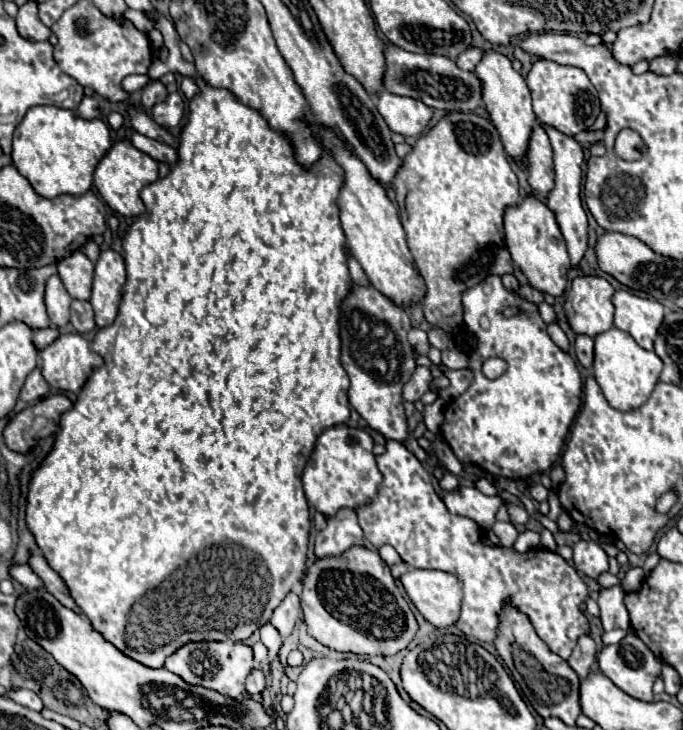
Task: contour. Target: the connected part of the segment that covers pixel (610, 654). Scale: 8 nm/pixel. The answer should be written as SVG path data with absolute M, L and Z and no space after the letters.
M627 634L619 644L605 646L599 656L597 656L601 672L625 694L643 700L643 702L653 702L653 682L661 672L661 662L655 658L655 654L639 640L635 634Z

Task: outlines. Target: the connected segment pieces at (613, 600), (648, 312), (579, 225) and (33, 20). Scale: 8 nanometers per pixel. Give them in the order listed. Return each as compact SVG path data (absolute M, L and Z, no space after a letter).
M621 586L601 590L597 602L601 608L601 622L605 630L629 628L629 612L625 608L625 592Z
M619 290L613 294L613 306L615 326L631 334L641 348L653 350L653 340L663 322L663 304Z
M543 126L549 140L551 140L551 146L553 146L553 160L555 160L555 188L549 192L549 198L547 198L547 206L555 212L555 218L557 218L557 224L563 232L563 238L567 242L567 250L569 250L569 256L571 256L571 268L577 268L581 258L585 256L587 252L587 244L589 244L589 238L587 238L587 214L583 210L583 202L581 202L581 178L583 178L583 148L579 146L579 142L575 138L569 138L561 132L557 132L555 128L551 126Z
M27 2L25 6L21 6L15 20L17 20L19 34L27 40L39 40L41 42L41 40L47 40L51 36L51 30L39 20L35 2Z

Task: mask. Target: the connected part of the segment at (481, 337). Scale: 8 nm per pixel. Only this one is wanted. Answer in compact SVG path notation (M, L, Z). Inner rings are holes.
M487 276L487 280L479 282L473 288L467 288L461 296L461 306L465 328L477 340L477 346L469 354L469 370L473 372L473 382L457 400L447 404L441 436L447 440L461 464L475 464L483 472L493 476L525 480L535 472L549 470L559 460L567 432L581 406L581 376L573 358L547 336L547 326L539 314L537 304L523 300L519 294L509 292L501 284L501 276ZM507 306L519 306L523 314L515 318L505 318L503 310ZM491 356L499 356L507 362L505 374L495 380L487 380L481 374L483 360Z

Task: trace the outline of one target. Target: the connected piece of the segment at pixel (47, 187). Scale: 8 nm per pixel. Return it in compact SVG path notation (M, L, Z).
M57 106L29 108L13 134L13 164L25 176L37 194L55 198L59 194L81 196L93 184L93 170L111 148L111 134L103 120L85 120L73 110Z

